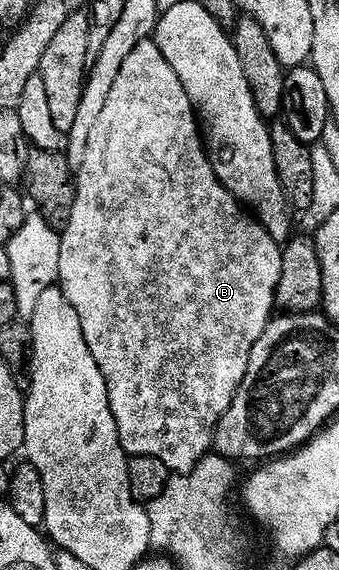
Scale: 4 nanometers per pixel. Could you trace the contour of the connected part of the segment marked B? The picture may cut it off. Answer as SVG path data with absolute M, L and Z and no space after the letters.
M153 38L140 41L140 45L136 45L136 49L132 49L132 53L128 53L124 60L120 74L116 76L112 94L108 96L108 102L104 104L104 110L88 137L84 165L77 168L76 182L76 201L72 205L68 221L60 231L62 248L57 282L64 297L68 297L72 309L76 309L80 317L80 329L84 329L84 341L88 341L88 349L92 357L96 357L100 373L104 373L112 417L116 417L116 429L120 433L122 448L126 450L127 456L156 457L156 461L164 461L164 465L168 465L171 473L186 475L202 458L211 454L214 431L232 405L244 381L244 373L248 373L248 361L252 357L256 341L260 341L264 329L275 314L274 298L280 285L282 247L238 199L232 197L228 189L224 189L224 185L216 177L200 134L200 124L192 101L188 101L188 93L184 93L180 77L176 77L172 65L164 61L164 53L160 53Z

